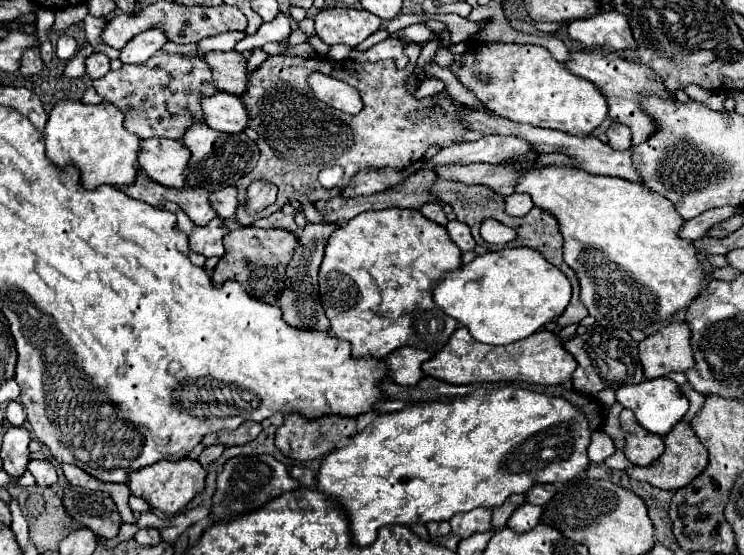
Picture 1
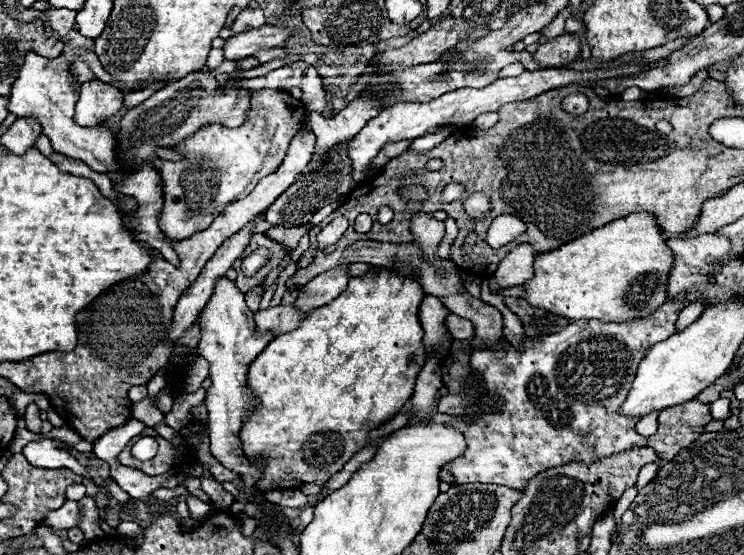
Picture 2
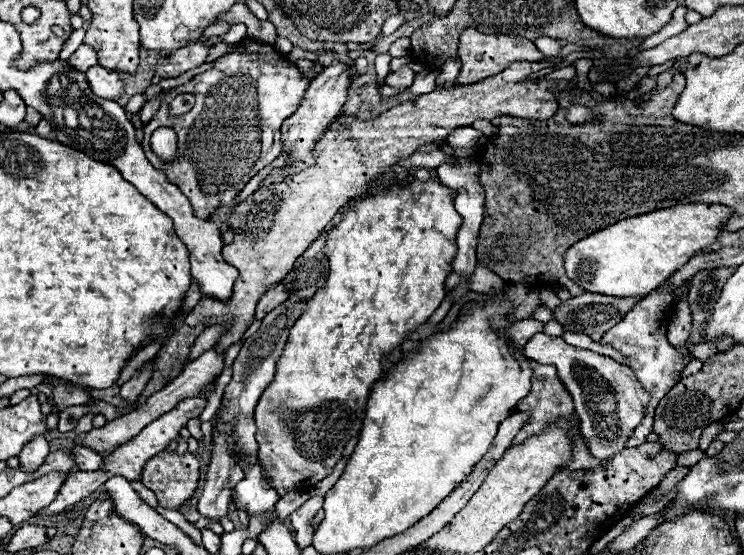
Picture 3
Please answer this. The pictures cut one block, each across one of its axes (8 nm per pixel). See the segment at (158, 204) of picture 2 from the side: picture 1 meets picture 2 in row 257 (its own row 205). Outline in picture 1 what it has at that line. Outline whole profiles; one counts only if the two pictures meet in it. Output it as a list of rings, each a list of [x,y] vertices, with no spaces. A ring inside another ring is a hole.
[[[174,202],[164,204],[166,210],[174,212],[178,222],[176,222],[176,230],[184,232],[190,238],[190,250],[196,254],[202,254],[206,258],[210,256],[222,256],[224,254],[224,246],[222,246],[222,238],[228,232],[224,226],[222,218],[214,218],[208,226],[196,226]]]

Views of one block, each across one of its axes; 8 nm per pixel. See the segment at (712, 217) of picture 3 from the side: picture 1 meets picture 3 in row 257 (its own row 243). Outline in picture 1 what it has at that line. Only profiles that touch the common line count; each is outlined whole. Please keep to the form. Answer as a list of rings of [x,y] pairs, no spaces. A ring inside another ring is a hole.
[[[546,166],[546,168],[532,168],[528,170],[520,180],[518,180],[518,186],[516,186],[516,192],[526,192],[530,194],[534,206],[538,208],[544,208],[548,212],[552,212],[552,216],[558,220],[560,224],[560,232],[564,236],[564,262],[578,274],[578,280],[580,280],[580,300],[582,304],[588,308],[588,312],[596,318],[596,322],[604,328],[608,326],[614,326],[614,328],[622,328],[626,332],[638,328],[638,330],[646,330],[648,326],[652,324],[658,324],[658,320],[668,320],[672,318],[676,312],[680,312],[682,308],[688,308],[700,294],[702,290],[706,288],[706,270],[702,268],[702,264],[696,260],[696,248],[690,240],[684,240],[678,236],[680,228],[684,226],[684,220],[678,216],[678,212],[674,210],[674,206],[664,200],[660,194],[656,192],[650,192],[644,184],[634,184],[634,182],[628,182],[628,180],[622,180],[622,178],[610,178],[610,176],[594,176],[594,174],[588,174],[580,168],[560,168],[560,166]]]

